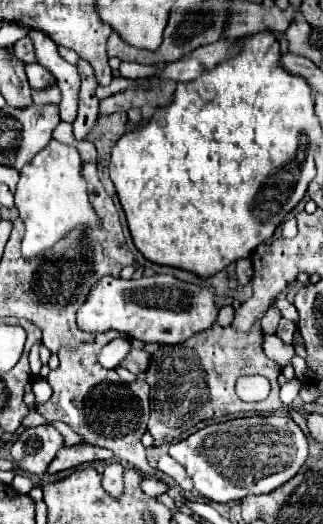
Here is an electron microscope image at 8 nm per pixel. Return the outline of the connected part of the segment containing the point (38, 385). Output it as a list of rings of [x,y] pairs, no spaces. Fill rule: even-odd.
[[[33,377],[33,393],[35,393],[35,407],[37,407],[37,405],[49,401],[53,389],[51,389],[51,385],[47,383],[47,379],[43,379],[43,377]]]

